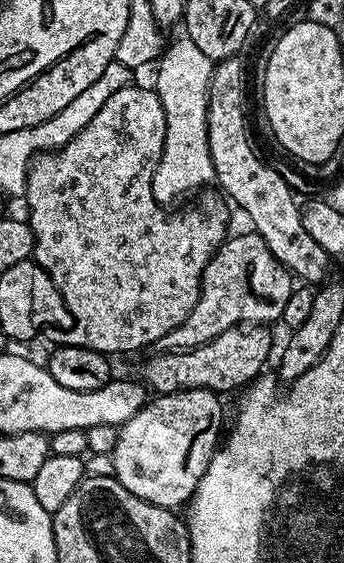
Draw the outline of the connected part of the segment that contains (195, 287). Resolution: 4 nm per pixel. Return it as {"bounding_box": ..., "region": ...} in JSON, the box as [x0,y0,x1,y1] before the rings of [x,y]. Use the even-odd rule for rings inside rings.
{"bounding_box":[25,82,228,354],"region":[[[132,82],[127,87],[117,90],[117,94],[113,94],[113,98],[109,98],[109,102],[105,102],[105,106],[97,110],[97,114],[93,114],[93,122],[89,122],[89,126],[82,128],[64,148],[57,148],[53,152],[41,152],[27,166],[25,193],[27,216],[25,215],[25,220],[31,225],[31,233],[35,235],[33,259],[49,277],[57,296],[59,292],[72,320],[71,328],[56,334],[54,343],[59,346],[72,344],[112,354],[111,352],[135,352],[138,348],[149,347],[150,344],[158,345],[159,340],[165,338],[165,334],[169,334],[177,326],[181,326],[181,322],[189,318],[193,306],[197,306],[205,266],[211,260],[211,255],[216,248],[228,235],[226,224],[228,205],[222,199],[219,201],[211,192],[204,191],[198,197],[199,204],[203,208],[183,208],[179,216],[170,216],[167,213],[170,211],[153,198],[151,175],[155,173],[155,164],[161,158],[165,146],[165,110],[161,106],[158,94],[150,87],[138,88],[137,84]]]}

